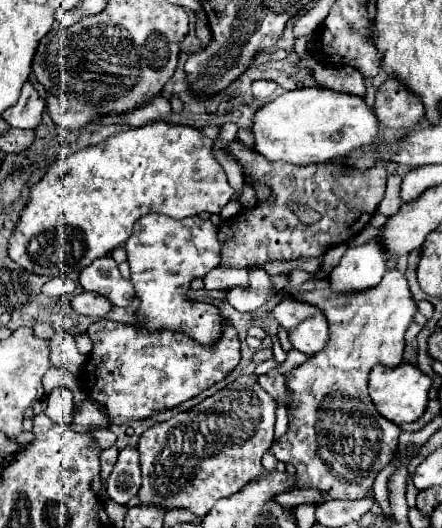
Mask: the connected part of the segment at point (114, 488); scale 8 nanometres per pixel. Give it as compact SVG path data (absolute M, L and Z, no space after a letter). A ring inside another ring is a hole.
M126 447L119 452L119 460L105 482L107 496L113 502L129 504L131 498L137 496L141 488L141 468L139 468L139 453L137 449Z

